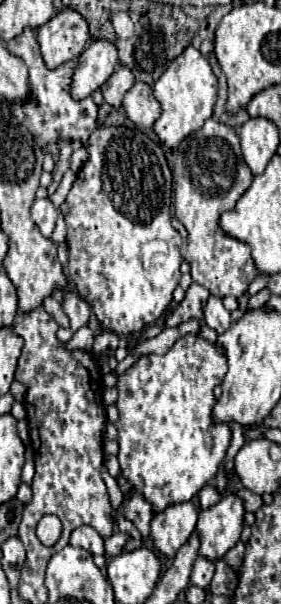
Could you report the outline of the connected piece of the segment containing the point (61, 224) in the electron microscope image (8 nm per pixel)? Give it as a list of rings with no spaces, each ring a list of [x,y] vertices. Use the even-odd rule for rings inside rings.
[[[60,214],[55,229],[52,233],[51,239],[58,245],[66,241],[67,229],[64,217]]]

